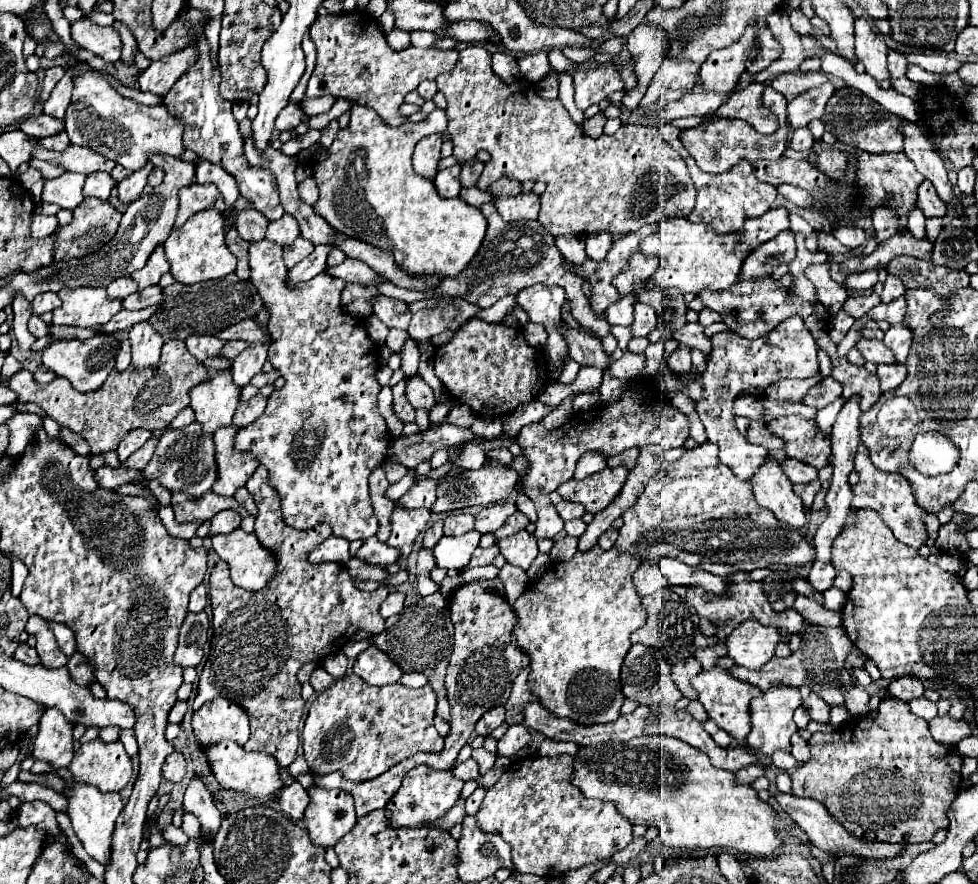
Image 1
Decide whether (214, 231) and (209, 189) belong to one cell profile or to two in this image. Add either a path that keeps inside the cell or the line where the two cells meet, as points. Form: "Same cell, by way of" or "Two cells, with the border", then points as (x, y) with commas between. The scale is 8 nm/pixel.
Two cells, with the border (174, 230), (182, 227), (188, 218), (202, 210), (214, 209), (225, 214)

